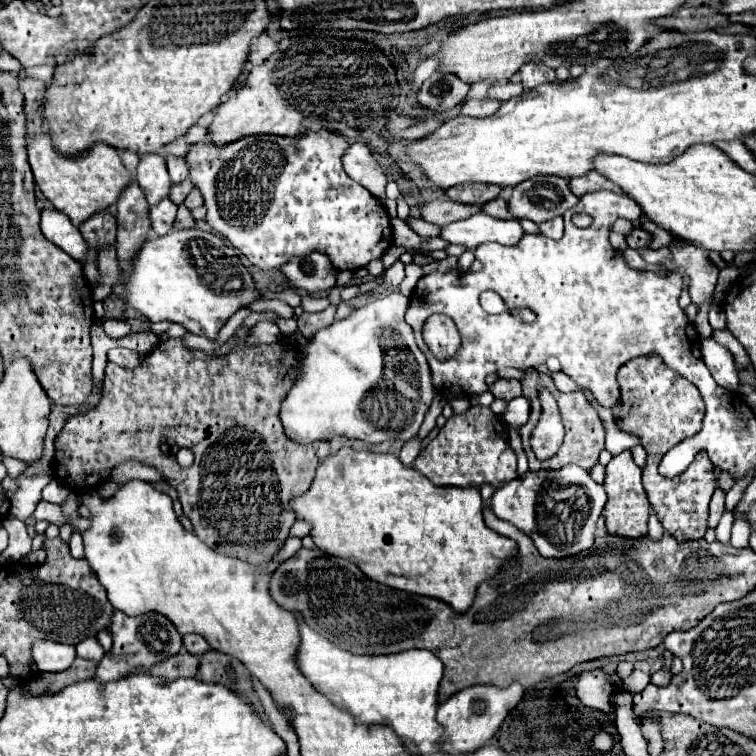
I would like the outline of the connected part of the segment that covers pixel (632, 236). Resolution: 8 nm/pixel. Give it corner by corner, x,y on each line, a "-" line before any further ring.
636,228
636,230
632,230
628,234
628,246
632,250
648,250
650,248
650,242
652,242
652,234
646,232
646,230

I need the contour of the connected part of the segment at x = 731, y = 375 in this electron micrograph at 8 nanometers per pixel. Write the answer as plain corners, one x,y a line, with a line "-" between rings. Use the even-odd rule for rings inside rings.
712,338
702,340
702,360
706,362
710,374
718,382
718,386
728,388
732,392
738,390
738,372
734,364
734,356

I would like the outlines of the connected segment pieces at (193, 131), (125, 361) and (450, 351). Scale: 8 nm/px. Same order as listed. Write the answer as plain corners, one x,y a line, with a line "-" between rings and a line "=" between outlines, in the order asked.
198,125
192,126
187,131
187,145
190,146
192,144
198,143
198,142
209,142
211,140
211,134
208,132
208,128
200,128
=
112,348
107,353
108,362
114,362
118,366
124,368
136,368
136,364
140,364
142,354
136,350
128,350
128,348
=
430,316
424,324
424,340
438,360
452,358
462,346
456,324
448,316

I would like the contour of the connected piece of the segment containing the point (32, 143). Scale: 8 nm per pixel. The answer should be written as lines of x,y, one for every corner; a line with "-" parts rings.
40,132
28,138
26,152
36,186
56,206
56,210
64,212
72,220
74,226
80,226
88,216
116,202
120,192
132,180
132,174
122,166
116,150
112,146
106,146
104,142
98,142
76,156
64,156
54,150
50,134

